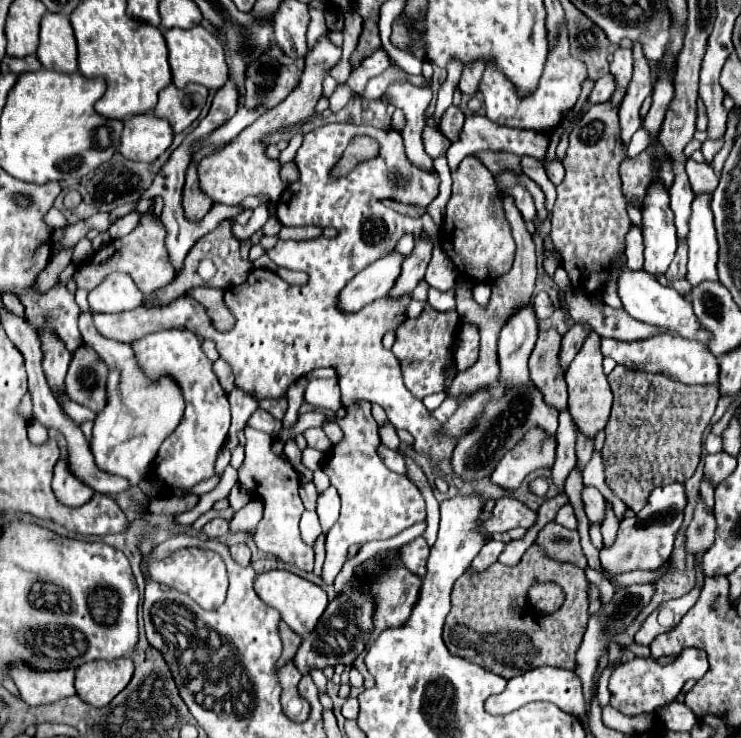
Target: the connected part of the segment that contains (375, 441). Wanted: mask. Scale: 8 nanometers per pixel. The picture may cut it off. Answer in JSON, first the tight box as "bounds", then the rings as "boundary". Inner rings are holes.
{"bounds":[322,400,426,584],"boundary":[[[356,400],[356,404],[348,404],[346,416],[340,418],[338,424],[344,432],[344,438],[330,450],[330,454],[322,466],[324,474],[330,478],[330,484],[338,490],[338,494],[342,498],[340,518],[326,534],[326,560],[324,560],[324,568],[322,568],[322,578],[326,584],[334,582],[336,574],[340,572],[340,568],[346,560],[346,552],[352,544],[366,544],[372,540],[388,540],[388,538],[398,536],[404,528],[426,520],[426,504],[424,504],[420,490],[410,482],[408,476],[388,470],[382,456],[378,454],[378,446],[382,444],[382,440],[378,434],[378,424],[370,414],[370,404],[364,404],[362,400]]]}

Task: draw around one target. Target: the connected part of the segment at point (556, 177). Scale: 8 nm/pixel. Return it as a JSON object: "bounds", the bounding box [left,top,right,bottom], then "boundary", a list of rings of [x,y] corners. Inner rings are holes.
{"bounds":[544,160,565,184],"boundary":[[[554,160],[552,164],[548,164],[548,162],[544,162],[544,166],[546,166],[546,174],[548,174],[548,178],[554,182],[554,184],[560,184],[565,177],[565,169],[562,162],[558,162],[558,160]]]}

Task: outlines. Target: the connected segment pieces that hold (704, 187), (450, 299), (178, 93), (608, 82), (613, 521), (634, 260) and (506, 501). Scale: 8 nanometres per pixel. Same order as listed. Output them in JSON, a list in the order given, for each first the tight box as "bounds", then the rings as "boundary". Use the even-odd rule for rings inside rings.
[{"bounds":[685,159,719,194],"boundary":[[[688,159],[685,170],[688,174],[690,186],[695,194],[702,192],[713,194],[719,183],[719,178],[715,175],[710,164]]]},{"bounds":[428,286,458,310],"boundary":[[[452,286],[452,290],[448,290],[448,292],[440,292],[440,290],[430,288],[430,292],[428,292],[430,306],[436,310],[452,310],[456,306],[454,304],[456,302],[456,290],[458,290],[458,286]]]},{"bounds":[154,84,208,134],"boundary":[[[170,84],[160,92],[154,116],[168,120],[174,134],[180,134],[200,116],[206,104],[206,96],[208,90],[204,86],[186,84],[184,88],[176,88],[174,84]]]},{"bounds":[588,74,616,104],"boundary":[[[612,74],[602,76],[600,80],[596,80],[596,86],[590,92],[588,104],[596,104],[596,102],[608,102],[612,98],[612,92],[616,92],[616,80],[612,80]]]},{"bounds":[602,500,618,544],"boundary":[[[606,500],[608,504],[608,512],[604,514],[604,522],[602,522],[602,536],[604,536],[604,544],[612,544],[614,538],[616,538],[616,532],[618,532],[618,518],[614,514],[614,508],[612,504]]]},{"bounds":[626,224,644,270],"boundary":[[[632,224],[626,236],[626,268],[642,270],[644,266],[644,244],[642,244],[642,230],[640,226]]]},{"bounds":[484,494,536,534],"boundary":[[[506,494],[496,500],[494,516],[484,522],[488,534],[508,532],[512,528],[530,528],[536,522],[536,512],[532,512],[524,502]]]}]

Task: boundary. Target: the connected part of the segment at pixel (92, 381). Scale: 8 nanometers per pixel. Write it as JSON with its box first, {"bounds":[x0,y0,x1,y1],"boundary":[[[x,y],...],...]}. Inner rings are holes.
{"bounds":[66,346,108,412],"boundary":[[[80,346],[70,362],[68,376],[66,376],[66,390],[72,400],[90,410],[100,412],[106,406],[106,378],[108,368],[100,360],[94,350],[88,346]]]}

